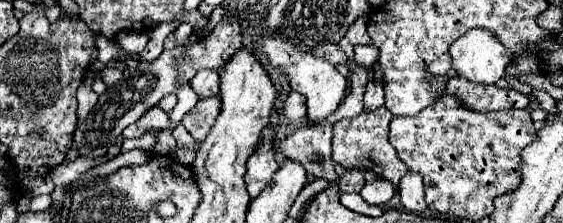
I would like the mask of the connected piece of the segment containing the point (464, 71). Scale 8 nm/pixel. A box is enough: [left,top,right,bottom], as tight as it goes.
[449,29,511,85]

